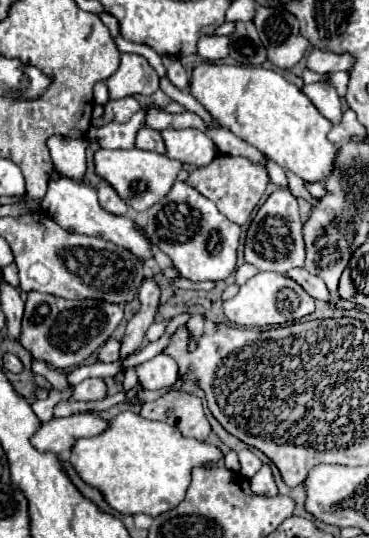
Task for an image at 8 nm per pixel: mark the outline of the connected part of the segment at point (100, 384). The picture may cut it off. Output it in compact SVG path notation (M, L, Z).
M88 378L74 386L72 398L80 400L80 402L102 400L102 398L106 398L106 382L102 378Z

